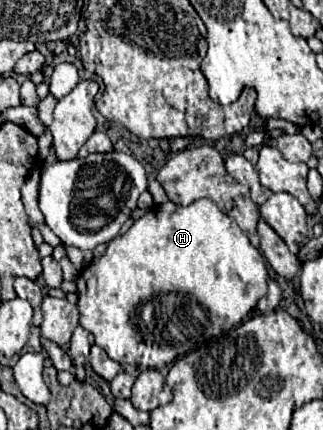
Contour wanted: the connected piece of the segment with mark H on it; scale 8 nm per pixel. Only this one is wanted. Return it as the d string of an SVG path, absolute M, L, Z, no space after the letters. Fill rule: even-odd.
M198 199L188 207L180 207L174 205L170 201L162 203L162 205L154 205L150 207L150 213L146 213L144 217L140 217L124 235L114 237L106 251L100 257L94 257L92 263L80 273L78 279L78 311L80 311L80 325L90 331L96 339L96 343L108 353L110 359L118 361L120 365L128 363L128 365L136 365L138 369L162 369L170 363L174 363L178 357L190 353L192 349L196 349L202 341L210 339L210 337L218 337L224 331L240 325L240 321L256 307L256 301L266 295L268 291L268 271L262 259L262 253L250 245L248 237L242 233L242 229L236 225L236 221L232 221L226 213L222 213L214 201L210 199Z

